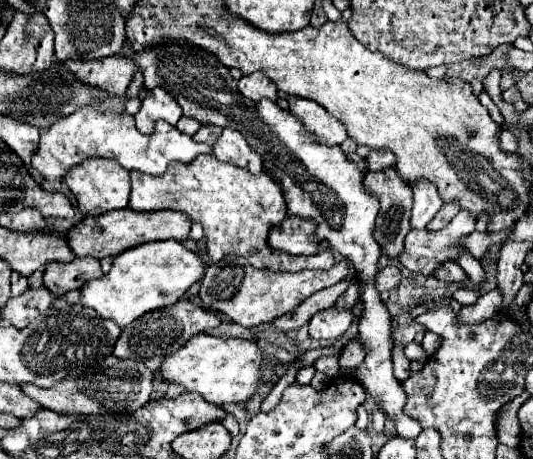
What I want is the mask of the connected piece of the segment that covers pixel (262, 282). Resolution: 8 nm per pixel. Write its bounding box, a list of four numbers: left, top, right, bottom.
[199,259,349,327]

